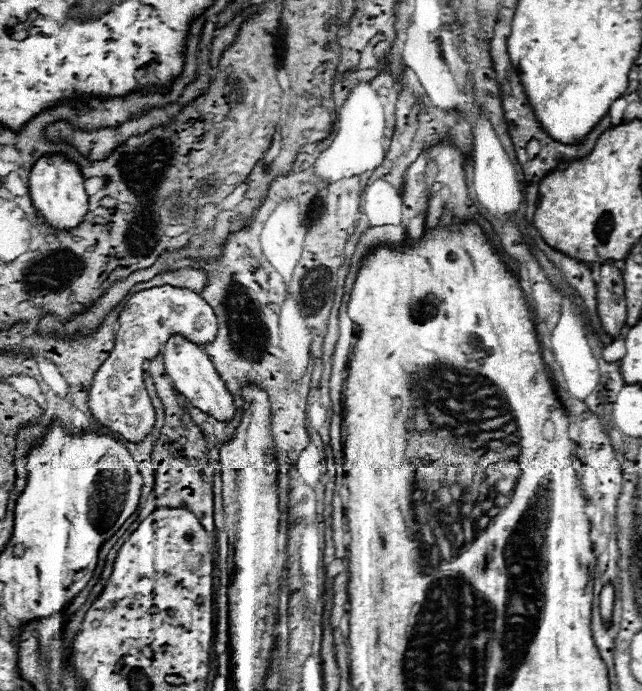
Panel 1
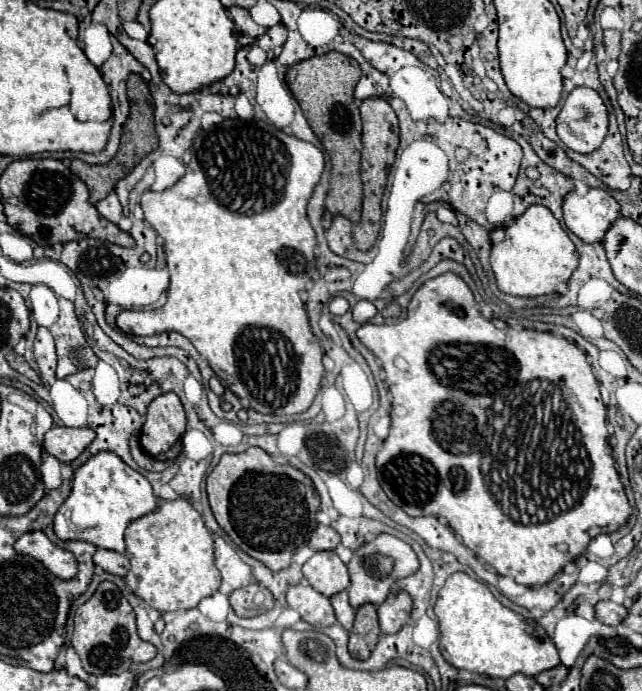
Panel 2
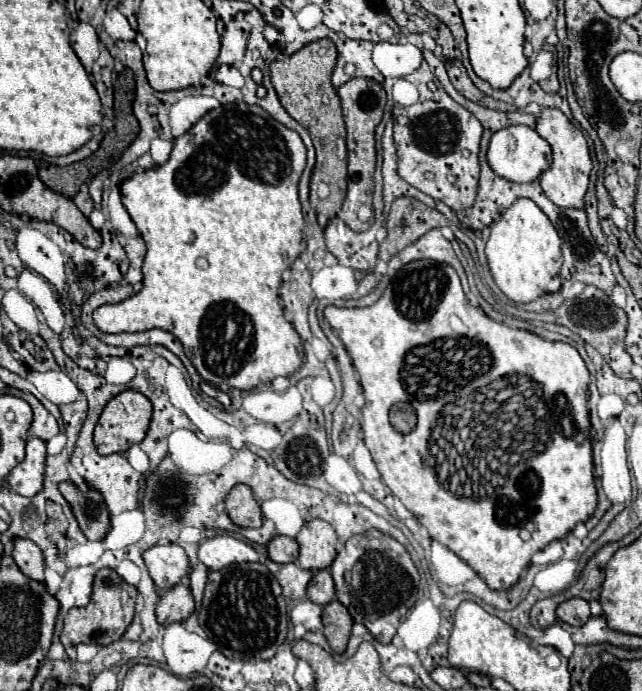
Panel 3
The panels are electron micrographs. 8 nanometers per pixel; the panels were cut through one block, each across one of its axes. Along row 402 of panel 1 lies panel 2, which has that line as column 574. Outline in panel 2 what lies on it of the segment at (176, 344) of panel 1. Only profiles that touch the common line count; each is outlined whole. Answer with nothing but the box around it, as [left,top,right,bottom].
[564,188,620,242]

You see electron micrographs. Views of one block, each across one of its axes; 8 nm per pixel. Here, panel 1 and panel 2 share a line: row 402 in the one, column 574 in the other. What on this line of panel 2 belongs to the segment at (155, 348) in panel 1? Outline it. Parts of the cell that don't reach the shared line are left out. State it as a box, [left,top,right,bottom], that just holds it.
[556,88,608,154]

